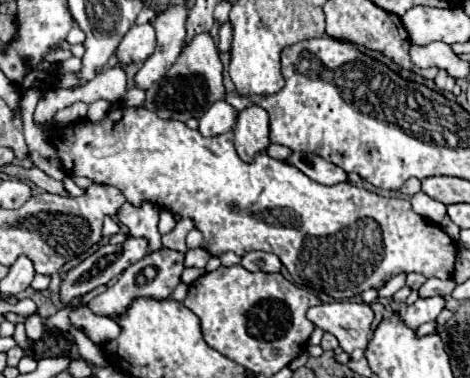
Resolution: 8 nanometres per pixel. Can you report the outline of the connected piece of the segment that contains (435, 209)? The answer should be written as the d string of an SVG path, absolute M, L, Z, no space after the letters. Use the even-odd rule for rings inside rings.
M425 193L413 195L413 197L411 197L411 205L413 205L413 209L415 209L419 215L431 219L433 223L441 223L443 217L447 215L445 205L439 203L439 201L435 201L435 199L431 199L431 197L425 195Z

